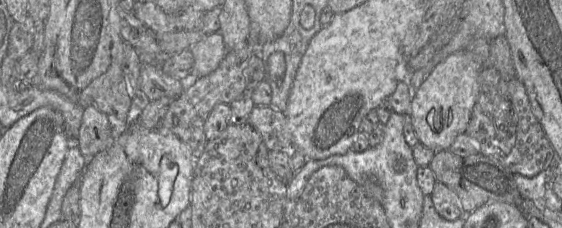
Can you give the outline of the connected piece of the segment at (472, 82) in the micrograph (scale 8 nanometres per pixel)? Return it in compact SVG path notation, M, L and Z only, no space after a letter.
M468 50L457 51L436 65L411 101L410 116L419 143L435 153L448 150L457 136L464 134L479 94L480 59Z

